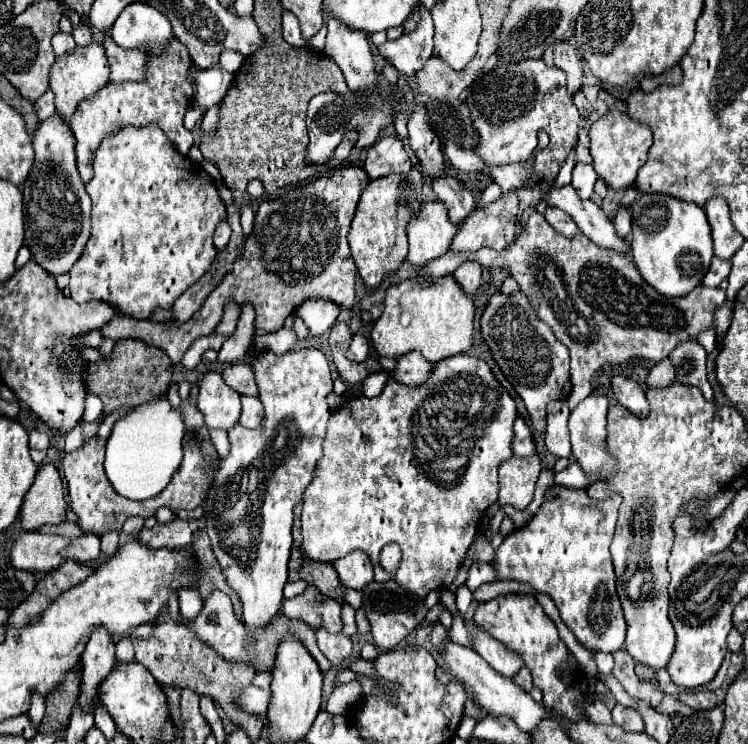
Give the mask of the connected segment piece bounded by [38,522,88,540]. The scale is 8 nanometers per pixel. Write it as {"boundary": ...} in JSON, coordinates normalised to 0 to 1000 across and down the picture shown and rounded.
{"boundary":[[[83,702],[83,704],[75,704],[75,707],[56,707],[56,710],[51,710],[51,715],[53,718],[78,718],[78,720],[91,723],[91,726],[102,726],[104,720],[118,718],[99,702]]]}

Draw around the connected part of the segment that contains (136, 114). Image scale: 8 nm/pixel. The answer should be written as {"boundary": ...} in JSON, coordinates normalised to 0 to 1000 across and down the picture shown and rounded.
{"boundary":[[[238,54],[225,56],[219,70],[214,75],[201,78],[198,105],[193,110],[158,110],[139,116],[123,134],[112,134],[99,156],[91,161],[94,175],[99,177],[102,188],[102,220],[110,245],[118,245],[123,239],[123,210],[136,191],[139,183],[155,177],[160,169],[195,169],[203,164],[211,164],[211,169],[222,177],[222,183],[233,191],[241,207],[249,207],[251,199],[259,194],[259,183],[254,175],[246,172],[246,151],[249,142],[254,142],[259,118],[251,108],[251,91],[254,91],[254,73],[249,62]]]}

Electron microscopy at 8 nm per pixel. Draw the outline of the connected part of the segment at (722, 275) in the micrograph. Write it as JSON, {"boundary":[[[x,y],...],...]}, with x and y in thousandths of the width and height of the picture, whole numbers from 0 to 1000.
{"boundary":[[[952,347],[952,355],[949,355],[949,363],[947,368],[941,371],[939,382],[941,384],[960,384],[965,376],[973,374],[976,368],[976,360],[979,360],[979,352],[976,349],[963,349],[963,347]]]}

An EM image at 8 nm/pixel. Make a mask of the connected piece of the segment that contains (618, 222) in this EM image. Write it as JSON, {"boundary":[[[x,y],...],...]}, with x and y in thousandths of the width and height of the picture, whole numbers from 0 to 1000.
{"boundary":[[[840,280],[826,282],[826,288],[821,293],[821,306],[829,320],[840,323],[840,317],[842,317],[842,282]]]}

